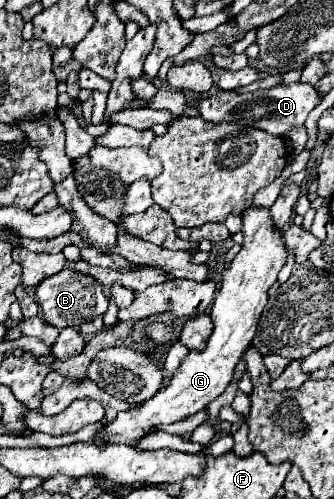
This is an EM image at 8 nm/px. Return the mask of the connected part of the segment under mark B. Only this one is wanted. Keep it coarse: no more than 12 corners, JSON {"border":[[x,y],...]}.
{"border":[[63,269],[37,287],[43,319],[77,327],[109,301],[87,275]]}

